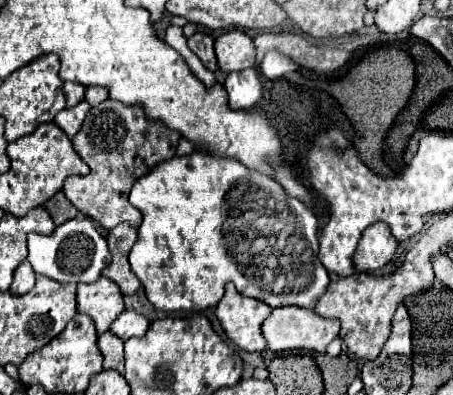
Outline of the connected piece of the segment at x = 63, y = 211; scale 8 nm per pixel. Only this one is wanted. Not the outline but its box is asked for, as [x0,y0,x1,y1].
[44,191,78,225]

